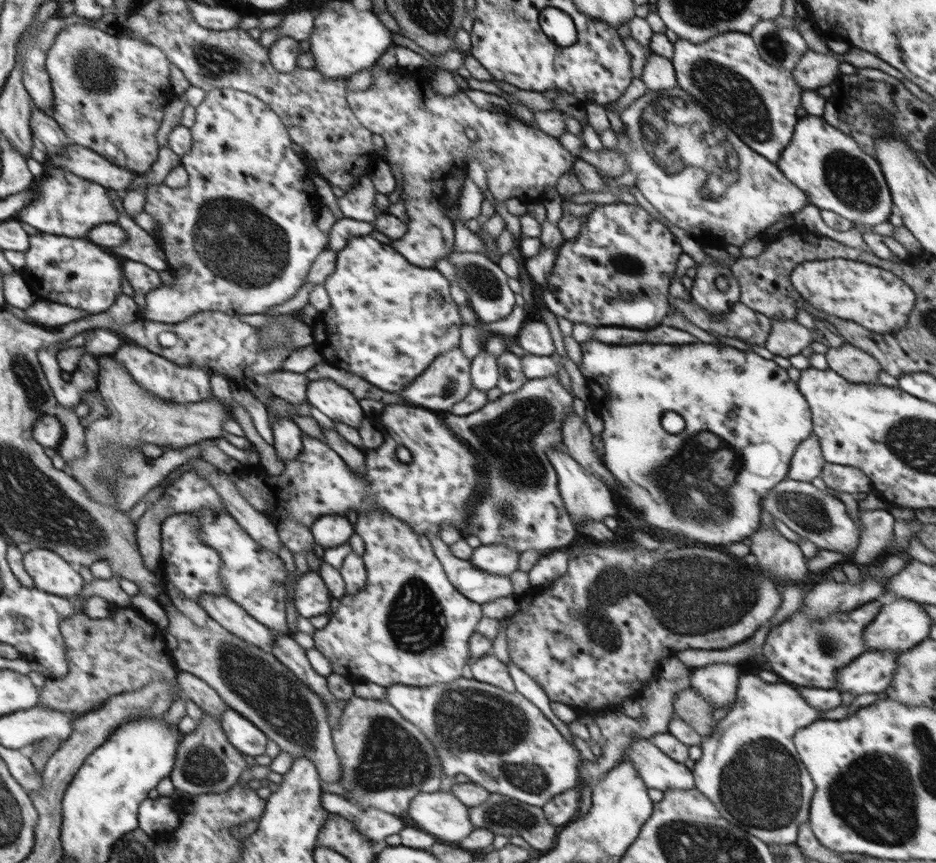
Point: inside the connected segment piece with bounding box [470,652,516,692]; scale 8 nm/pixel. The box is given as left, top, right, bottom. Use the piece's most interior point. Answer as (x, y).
(488, 669)

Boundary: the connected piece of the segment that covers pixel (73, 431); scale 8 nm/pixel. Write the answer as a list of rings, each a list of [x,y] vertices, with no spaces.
[[[57,405],[54,417],[65,428],[65,436],[56,448],[56,452],[61,454],[65,462],[71,462],[75,458],[86,456],[85,442],[87,438],[85,437],[85,428],[82,427],[80,418],[74,413],[74,410],[66,410],[63,406]]]

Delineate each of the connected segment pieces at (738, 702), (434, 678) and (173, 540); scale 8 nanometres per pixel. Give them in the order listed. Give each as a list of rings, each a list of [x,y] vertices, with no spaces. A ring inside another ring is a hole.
[[[742,675],[732,712],[721,718],[713,733],[702,740],[702,756],[695,761],[695,787],[718,808],[719,816],[730,824],[749,832],[766,844],[796,842],[798,827],[809,823],[810,802],[815,784],[810,773],[802,766],[794,735],[798,730],[820,719],[820,710],[806,702],[788,684],[770,684],[759,676]]]
[[[372,507],[369,513],[362,513],[357,516],[354,527],[355,533],[363,539],[365,543],[365,552],[362,556],[363,564],[366,568],[366,587],[356,594],[345,593],[340,598],[340,605],[337,612],[330,614],[330,621],[322,629],[317,629],[313,635],[315,648],[318,649],[329,660],[332,667],[332,673],[338,674],[351,682],[372,682],[382,687],[388,688],[390,685],[414,686],[417,688],[434,686],[442,684],[447,685],[450,682],[463,678],[462,674],[466,664],[469,663],[469,640],[475,633],[475,628],[483,618],[482,608],[479,603],[466,599],[460,594],[456,588],[450,583],[446,572],[443,570],[442,564],[438,558],[434,556],[431,543],[425,540],[420,534],[414,534],[410,525],[404,521],[387,513],[384,509]]]
[[[180,513],[166,517],[161,524],[161,562],[157,570],[168,578],[176,590],[184,594],[187,600],[199,603],[202,593],[215,594],[214,596],[226,596],[226,587],[220,579],[222,559],[218,551],[214,550],[202,540],[202,532],[199,530],[199,520],[189,513]]]

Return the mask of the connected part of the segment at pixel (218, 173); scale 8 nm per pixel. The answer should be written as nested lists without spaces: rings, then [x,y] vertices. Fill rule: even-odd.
[[[232,88],[213,89],[209,91],[204,101],[195,108],[195,124],[189,128],[192,136],[192,149],[181,157],[181,164],[189,174],[188,184],[182,188],[170,188],[161,185],[147,185],[145,213],[150,214],[158,224],[158,240],[161,249],[167,257],[168,267],[178,273],[179,279],[172,284],[162,283],[158,288],[146,293],[146,309],[140,312],[140,318],[146,321],[176,324],[186,320],[203,310],[218,310],[230,316],[237,314],[265,314],[269,308],[284,304],[298,292],[298,289],[308,282],[307,276],[316,257],[328,248],[328,236],[317,225],[318,211],[321,207],[319,196],[312,181],[314,175],[307,171],[302,159],[292,149],[288,130],[280,118],[266,105],[250,94]]]

